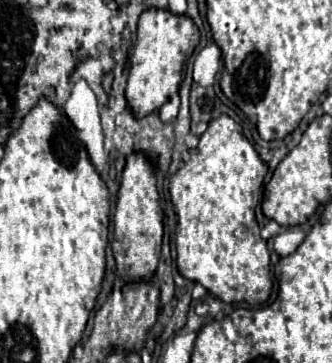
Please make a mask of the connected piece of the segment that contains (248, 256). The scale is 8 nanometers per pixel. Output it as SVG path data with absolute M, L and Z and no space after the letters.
M220 115L208 123L198 147L190 151L190 159L170 179L171 200L178 215L178 271L184 277L204 285L212 295L226 303L246 301L250 305L260 305L270 297L272 291L270 253L266 241L260 237L260 227L254 215L254 191L258 191L254 187L262 187L267 172L267 164L242 135L242 127L228 115Z

